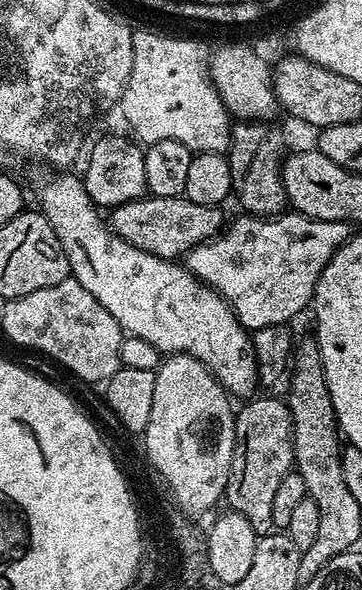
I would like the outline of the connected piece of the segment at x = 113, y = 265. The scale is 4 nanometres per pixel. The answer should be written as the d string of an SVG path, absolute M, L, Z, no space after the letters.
M71 171L56 173L59 174L49 178L40 187L38 208L45 215L45 219L49 219L49 227L53 227L57 239L61 239L61 247L69 259L70 276L105 307L109 315L122 327L124 334L153 343L153 347L157 347L163 355L187 353L190 357L196 357L201 363L205 363L207 370L222 383L232 398L250 398L259 385L251 333L243 328L243 324L235 317L235 312L228 307L227 300L197 280L186 266L125 243L125 239L118 237L104 224L104 214L103 217L99 214L102 212L85 191L82 180L76 174L74 177Z

